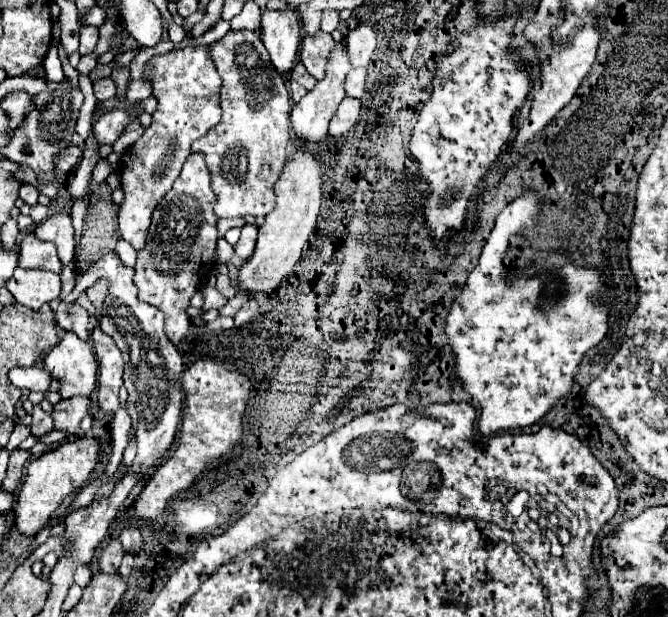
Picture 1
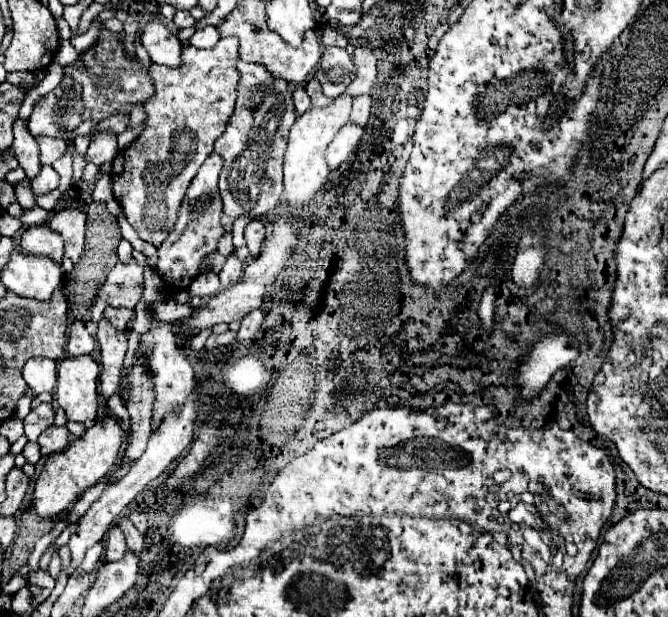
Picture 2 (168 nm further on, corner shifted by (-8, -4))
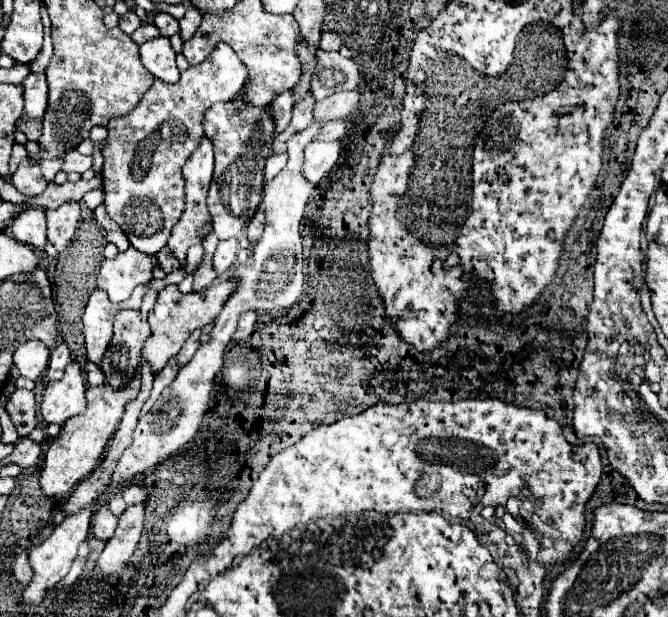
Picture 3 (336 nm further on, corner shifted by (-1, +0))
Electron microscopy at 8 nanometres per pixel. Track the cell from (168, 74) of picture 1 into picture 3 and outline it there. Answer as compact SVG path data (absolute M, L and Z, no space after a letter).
M220 42L204 62L184 70L176 84L154 80L132 114L108 122L108 140L102 150L104 206L136 250L156 254L166 246L172 226L184 210L182 168L204 138L204 112L216 102L234 98L246 76L248 70L234 50Z

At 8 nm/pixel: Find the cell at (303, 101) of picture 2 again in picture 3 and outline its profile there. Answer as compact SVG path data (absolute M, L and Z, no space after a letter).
M286 90L286 92L278 94L278 98L272 102L272 114L276 118L276 132L282 132L282 130L286 130L290 126L292 110L294 110L292 90Z

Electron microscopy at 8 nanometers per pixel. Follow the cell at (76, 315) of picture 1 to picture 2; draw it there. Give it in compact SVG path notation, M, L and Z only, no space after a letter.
M73 322L69 342L67 342L67 356L81 356L91 354L95 348L95 338L87 332L87 328L81 322Z

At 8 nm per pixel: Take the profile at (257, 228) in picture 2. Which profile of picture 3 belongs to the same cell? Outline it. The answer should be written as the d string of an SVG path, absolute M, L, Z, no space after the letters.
M257 209L252 220L247 225L247 236L250 242L257 242L264 231L266 223L265 213L261 209Z

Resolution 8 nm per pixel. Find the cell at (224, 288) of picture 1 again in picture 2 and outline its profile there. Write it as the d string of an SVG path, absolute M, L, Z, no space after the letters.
M231 254L231 256L227 258L223 270L219 272L221 288L229 288L229 286L233 286L235 282L239 282L241 274L243 274L243 262L241 262L235 254Z

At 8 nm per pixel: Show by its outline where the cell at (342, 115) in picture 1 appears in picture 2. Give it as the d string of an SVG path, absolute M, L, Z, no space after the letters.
M351 122L345 124L337 132L337 136L333 138L333 142L327 146L327 154L325 154L329 170L339 168L349 158L349 154L353 152L353 148L361 140L361 136L363 136L363 128L359 128L357 124L351 124Z

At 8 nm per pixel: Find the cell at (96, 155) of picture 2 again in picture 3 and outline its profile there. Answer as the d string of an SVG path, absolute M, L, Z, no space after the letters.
M70 150L70 152L66 154L66 158L64 158L62 170L64 170L64 172L78 172L78 174L82 174L82 172L86 172L90 166L92 166L92 156L84 156L84 154L78 154L76 150Z

